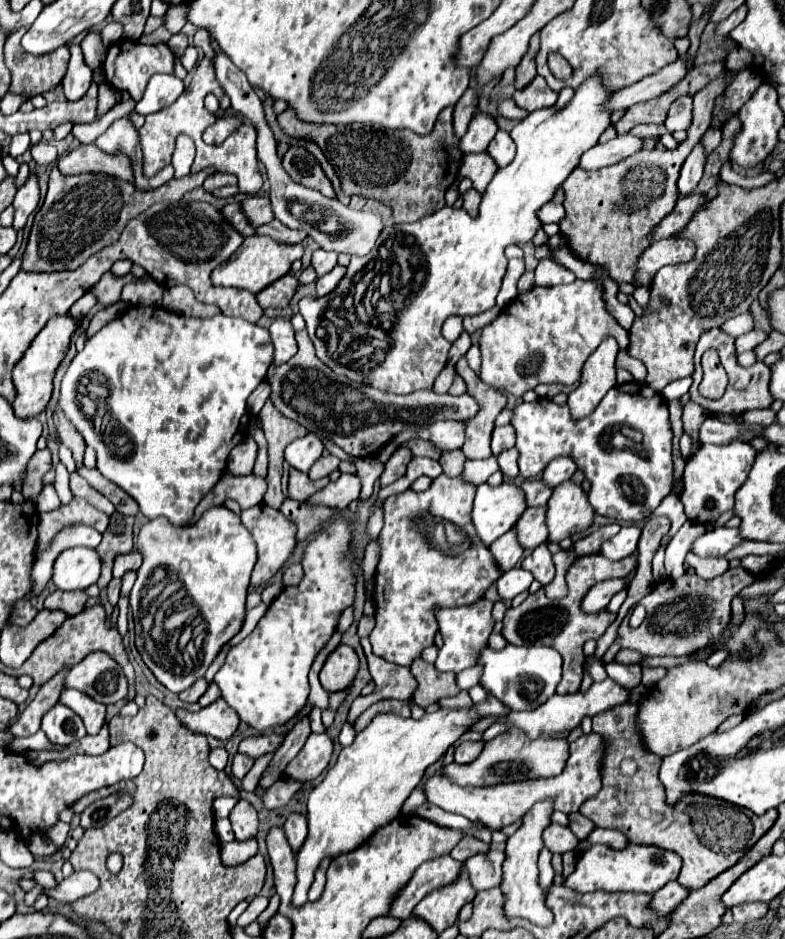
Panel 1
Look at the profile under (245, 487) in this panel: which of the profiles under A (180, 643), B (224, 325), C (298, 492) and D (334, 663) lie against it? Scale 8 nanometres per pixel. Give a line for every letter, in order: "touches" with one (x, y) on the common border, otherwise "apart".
A: touches (205, 510)
B: touches (205, 494)
C: apart
D: apart

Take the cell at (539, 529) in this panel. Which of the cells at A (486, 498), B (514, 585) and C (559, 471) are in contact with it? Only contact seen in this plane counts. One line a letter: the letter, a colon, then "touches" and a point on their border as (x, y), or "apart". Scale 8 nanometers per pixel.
A: touches (519, 518)
B: apart
C: apart

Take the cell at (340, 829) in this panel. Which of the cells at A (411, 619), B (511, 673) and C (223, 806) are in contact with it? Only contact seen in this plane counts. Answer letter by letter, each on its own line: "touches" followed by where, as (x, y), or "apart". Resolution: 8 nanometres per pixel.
A: apart
B: touches (500, 700)
C: apart

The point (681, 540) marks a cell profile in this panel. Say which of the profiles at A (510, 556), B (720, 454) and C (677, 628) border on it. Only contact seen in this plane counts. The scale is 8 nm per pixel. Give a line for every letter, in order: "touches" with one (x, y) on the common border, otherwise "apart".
A: apart
B: touches (698, 522)
C: touches (676, 577)

